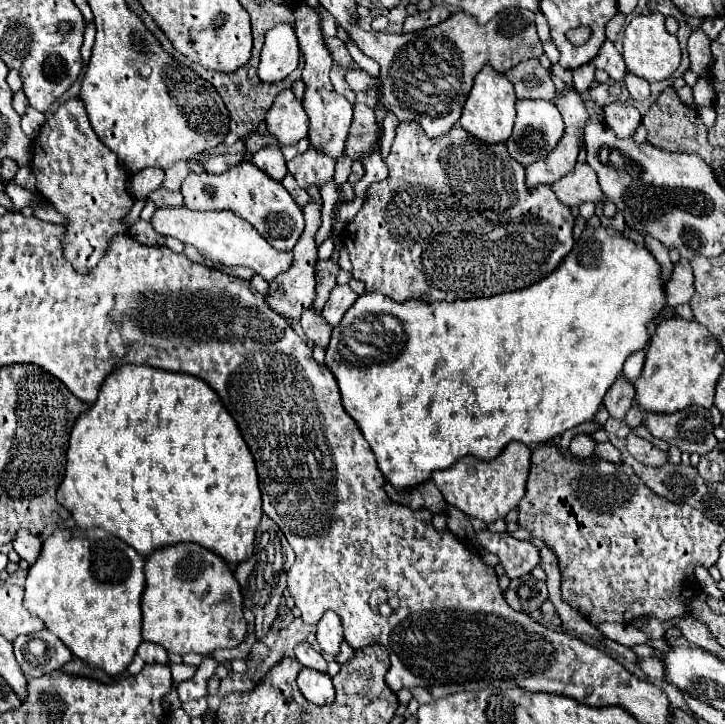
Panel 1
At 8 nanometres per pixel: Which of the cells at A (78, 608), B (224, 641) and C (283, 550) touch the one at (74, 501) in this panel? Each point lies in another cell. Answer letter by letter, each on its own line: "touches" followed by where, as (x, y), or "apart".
A: touches (115, 536)
B: touches (191, 542)
C: touches (253, 542)

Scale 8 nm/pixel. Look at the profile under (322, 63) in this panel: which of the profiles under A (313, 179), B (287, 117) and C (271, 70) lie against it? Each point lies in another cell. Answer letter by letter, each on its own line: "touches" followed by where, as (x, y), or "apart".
A: touches (323, 153)
B: touches (307, 116)
C: touches (297, 40)

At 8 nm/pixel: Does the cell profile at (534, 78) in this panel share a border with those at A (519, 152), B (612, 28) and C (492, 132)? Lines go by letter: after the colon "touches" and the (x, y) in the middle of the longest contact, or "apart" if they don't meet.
A: touches (535, 99)
B: apart
C: touches (512, 85)

